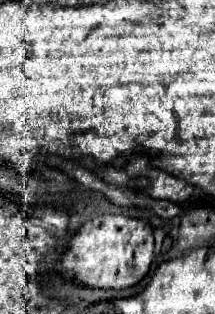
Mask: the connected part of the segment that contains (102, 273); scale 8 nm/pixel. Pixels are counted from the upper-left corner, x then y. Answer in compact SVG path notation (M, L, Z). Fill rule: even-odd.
M96 215L78 229L68 251L58 263L58 271L88 287L122 289L138 283L148 273L152 259L154 237L146 219L126 215Z

